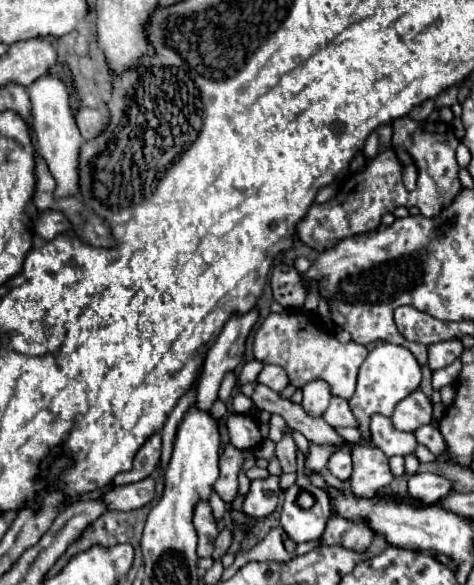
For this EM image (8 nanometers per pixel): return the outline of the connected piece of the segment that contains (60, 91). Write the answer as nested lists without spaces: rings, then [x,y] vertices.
[[[43,75],[29,85],[29,97],[33,105],[33,129],[37,135],[39,155],[45,159],[53,179],[55,179],[55,197],[73,197],[79,193],[79,173],[77,173],[77,157],[81,149],[81,133],[77,123],[73,121],[73,113],[69,109],[69,91],[63,81]]]

